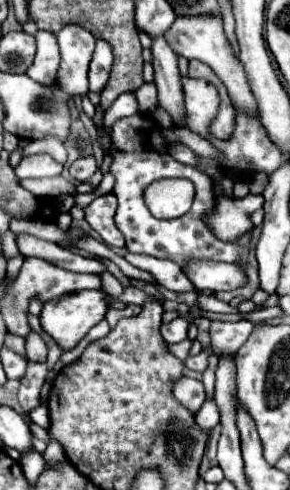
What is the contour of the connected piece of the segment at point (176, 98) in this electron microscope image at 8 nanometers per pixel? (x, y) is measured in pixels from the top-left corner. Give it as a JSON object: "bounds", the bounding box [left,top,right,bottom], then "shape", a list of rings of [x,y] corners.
{"bounds":[152,37,186,127],"shape":[[[164,37],[152,39],[152,67],[154,67],[154,83],[158,87],[158,105],[172,115],[176,127],[182,127],[186,111],[184,111],[184,93],[180,85],[178,59]]]}

